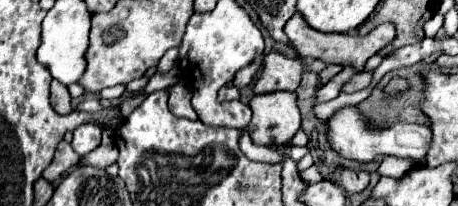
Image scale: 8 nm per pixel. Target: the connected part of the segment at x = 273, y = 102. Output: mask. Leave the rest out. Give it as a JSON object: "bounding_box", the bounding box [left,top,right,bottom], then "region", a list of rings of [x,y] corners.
{"bounding_box":[247,92,301,148],"region":[[[295,92],[259,94],[249,102],[249,108],[253,110],[253,118],[247,126],[247,132],[251,134],[257,146],[285,146],[285,148],[291,146],[293,136],[301,128],[301,114],[299,114]]]}

